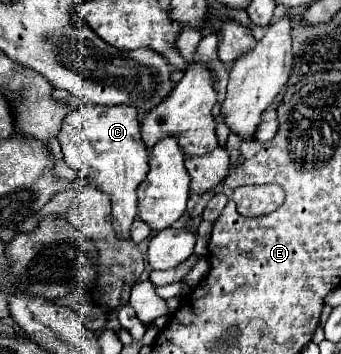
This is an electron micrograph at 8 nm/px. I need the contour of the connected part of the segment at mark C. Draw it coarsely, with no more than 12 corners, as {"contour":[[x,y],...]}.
{"contour":[[78,103],[62,159],[112,199],[122,241],[148,173],[132,105]]}

